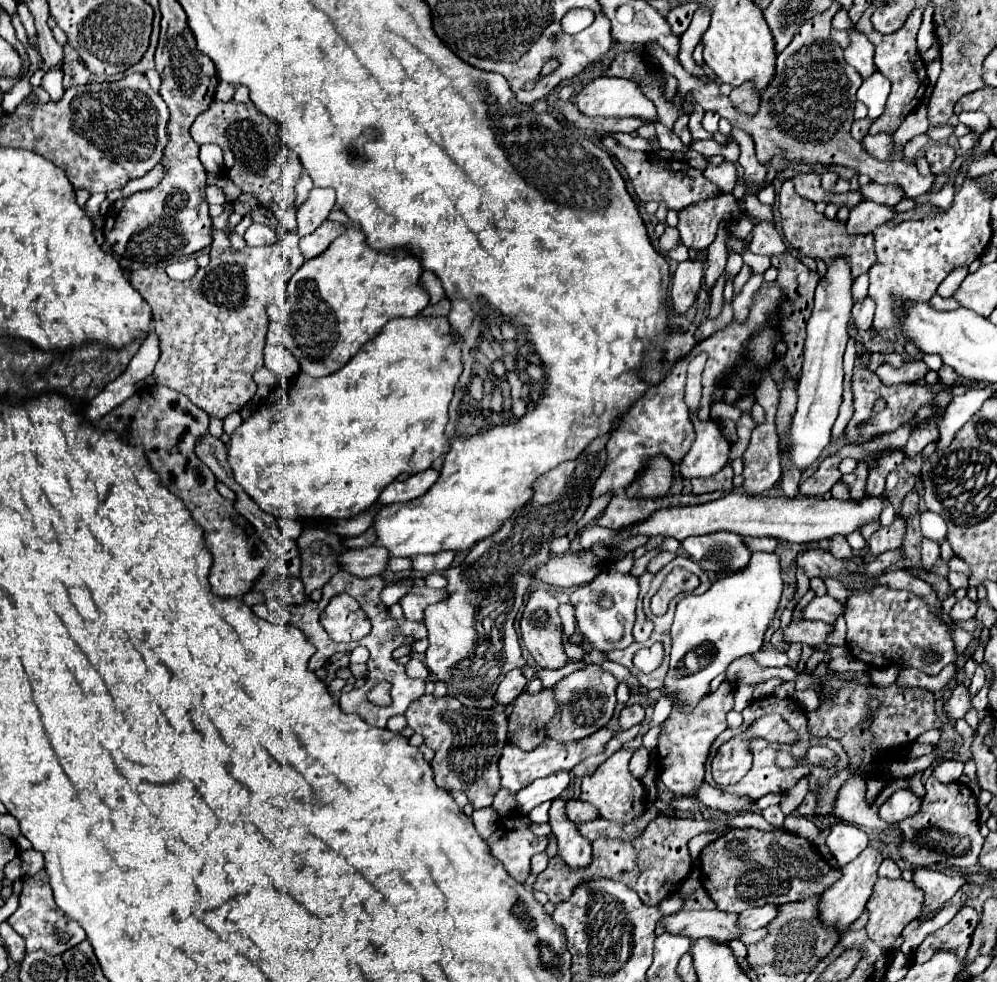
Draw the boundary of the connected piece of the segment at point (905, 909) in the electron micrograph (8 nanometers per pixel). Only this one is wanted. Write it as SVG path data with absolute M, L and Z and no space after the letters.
M879 878L875 884L875 890L871 894L871 912L869 912L869 922L867 922L867 934L873 942L881 944L881 950L891 950L895 940L901 936L903 928L917 918L917 914L921 912L921 902L923 902L923 894L921 890L917 890L915 882L907 882L907 880L885 880Z

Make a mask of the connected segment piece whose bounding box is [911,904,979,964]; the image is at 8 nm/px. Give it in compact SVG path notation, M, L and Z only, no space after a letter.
M967 904L961 906L961 910L955 914L955 918L949 924L945 924L941 930L929 934L923 940L923 944L915 950L911 964L923 964L939 950L949 950L957 954L957 958L963 960L971 944L971 936L973 936L977 922L979 922L977 910Z

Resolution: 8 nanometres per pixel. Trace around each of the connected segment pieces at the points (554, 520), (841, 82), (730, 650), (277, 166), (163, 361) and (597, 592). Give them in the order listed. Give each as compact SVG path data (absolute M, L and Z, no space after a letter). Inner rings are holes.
M607 436L593 440L575 462L563 462L537 478L533 500L495 534L475 544L461 566L443 572L449 580L447 598L425 608L423 624L429 640L425 664L435 680L447 684L447 694L465 706L493 708L493 692L501 678L525 664L513 622L533 582L531 570L549 560L551 540L567 536L585 514L591 488L605 468L605 440Z
M835 2L829 10L823 14L815 14L809 18L795 34L791 44L777 54L777 66L773 82L763 90L761 104L757 114L753 118L745 118L735 106L731 106L729 98L719 92L719 86L709 80L703 84L695 76L683 70L683 66L665 54L661 46L645 46L645 54L649 60L659 66L665 74L671 74L679 80L679 92L685 96L689 90L693 92L695 100L701 104L703 110L717 112L719 116L727 118L733 126L741 126L741 130L749 130L757 158L761 162L767 162L771 156L781 154L789 160L805 160L805 162L833 162L857 168L859 174L867 174L871 180L879 184L899 184L909 198L917 198L925 192L929 192L933 184L933 176L919 176L917 166L905 160L895 162L879 162L875 160L865 148L853 140L851 136L851 124L853 124L853 112L855 112L855 92L861 86L861 76L843 60L843 50L837 46L837 42L829 40L829 28L833 14L841 8L839 2Z
M753 552L745 568L717 578L705 594L691 594L681 598L677 602L675 620L671 626L671 668L663 686L667 686L669 690L679 690L683 694L681 700L685 700L689 706L695 706L709 692L709 682L717 674L723 674L735 658L753 654L761 648L765 630L777 612L783 586L785 584L781 578L779 556L773 552ZM703 642L709 642L717 650L715 658L695 674L685 672L685 654Z
M213 100L211 106L195 118L193 126L191 126L191 136L199 142L199 144L207 144L209 140L213 144L219 144L221 150L223 150L223 172L225 176L241 188L241 192L249 192L257 198L259 206L267 208L269 204L277 202L277 194L279 194L279 178L281 178L281 168L283 168L283 162L285 162L285 146L279 138L279 126L277 122L273 122L271 118L267 118L265 114L261 114L253 102L247 102L247 104L239 104L239 102L221 102L221 100Z
M217 228L213 232L211 262L199 268L191 280L173 280L165 268L151 266L133 270L129 282L151 306L161 350L153 370L155 382L185 394L201 410L225 420L229 414L241 412L255 396L253 374L263 368L265 304L271 300L273 290L287 286L305 258L299 248L285 244L231 250L229 238Z
M613 560L603 564L601 574L597 574L597 578L593 578L593 582L577 588L571 594L571 604L575 606L575 616L577 616L577 628L593 650L607 654L609 650L627 648L633 642L631 630L635 624L637 594L639 594L639 578L617 572ZM603 598L609 598L613 602L613 606L611 608L601 606Z

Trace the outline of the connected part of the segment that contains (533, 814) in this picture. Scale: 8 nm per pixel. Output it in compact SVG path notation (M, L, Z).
M543 802L543 804L539 804L537 808L533 808L527 816L529 816L529 820L533 820L533 822L547 822L547 818L549 818L549 808L551 808L551 802Z

